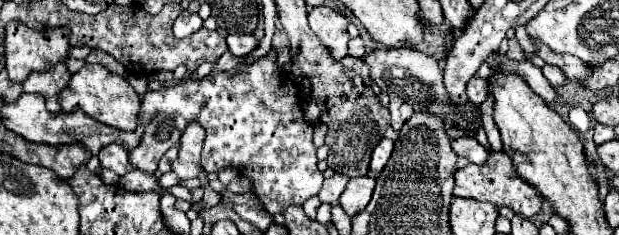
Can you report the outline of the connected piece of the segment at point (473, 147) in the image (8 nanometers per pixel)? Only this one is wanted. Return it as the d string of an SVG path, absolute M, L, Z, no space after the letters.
M459 137L459 139L453 139L451 141L451 149L459 155L459 157L465 157L469 159L471 163L477 163L477 165L483 165L491 151L485 151L483 145L477 143L477 139L471 139L471 137Z

